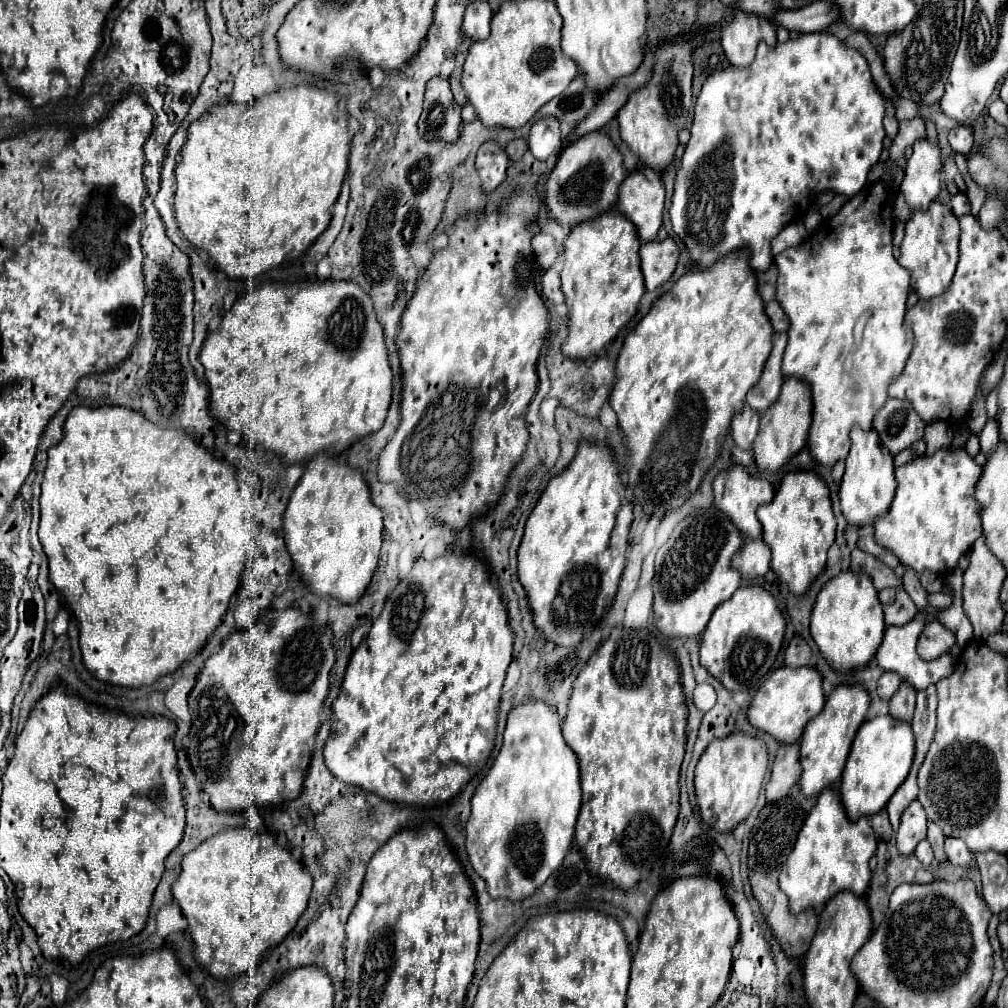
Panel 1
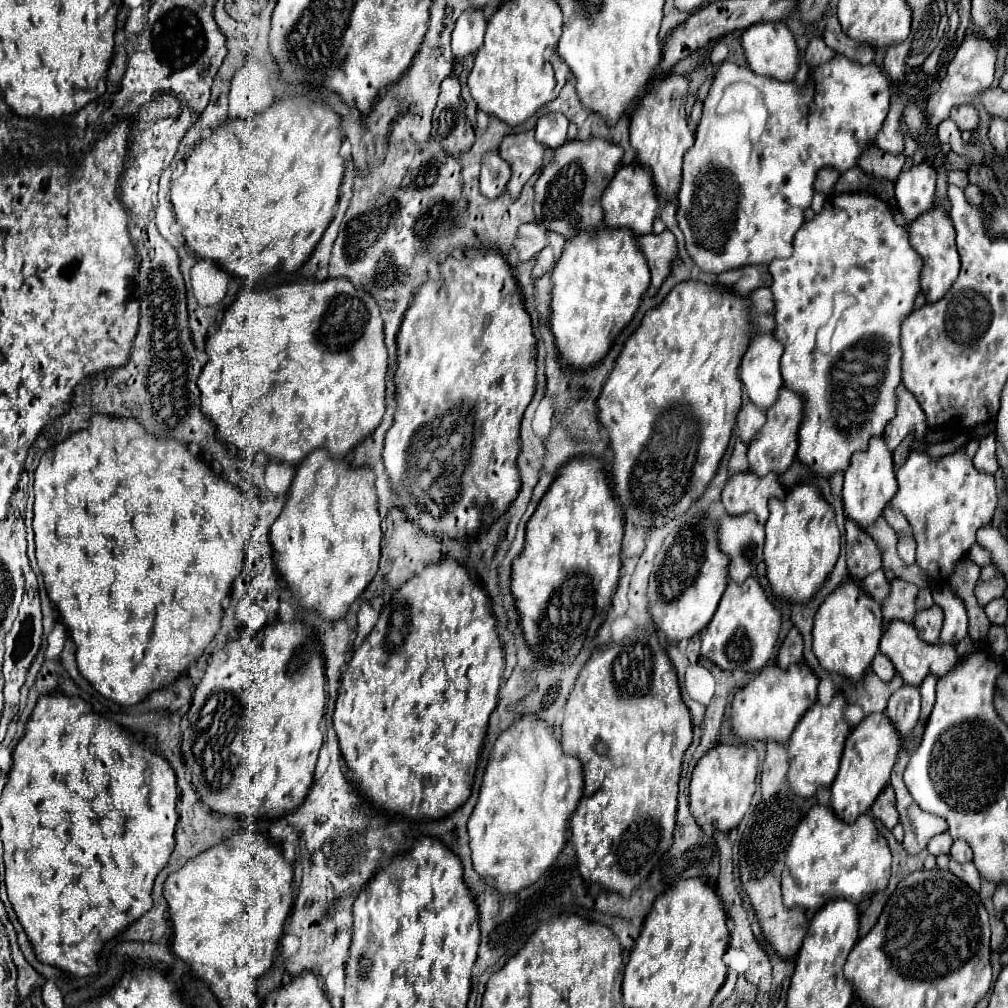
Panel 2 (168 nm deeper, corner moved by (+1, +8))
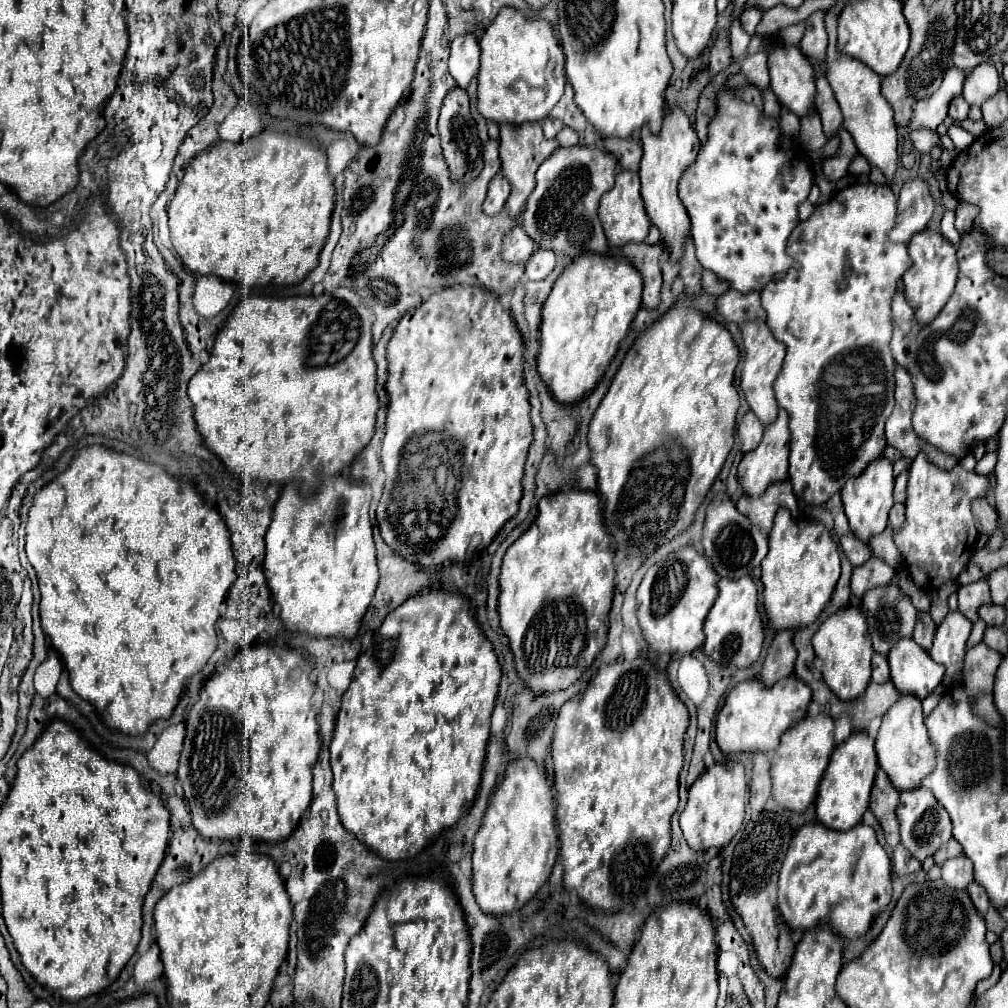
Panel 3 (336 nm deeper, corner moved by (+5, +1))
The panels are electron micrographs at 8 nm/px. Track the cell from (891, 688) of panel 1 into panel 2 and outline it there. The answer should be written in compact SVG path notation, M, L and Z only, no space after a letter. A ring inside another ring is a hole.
M878 653L878 655L874 657L874 661L872 661L872 671L874 671L882 681L890 681L890 679L896 675L892 661L890 661L886 655L882 655L882 653Z

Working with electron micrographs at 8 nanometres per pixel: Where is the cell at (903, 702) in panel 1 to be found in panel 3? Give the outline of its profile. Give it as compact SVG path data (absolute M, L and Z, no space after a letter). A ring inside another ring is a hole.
M902 694L898 702L884 714L882 726L876 738L876 754L880 768L888 774L896 790L918 790L922 780L934 770L936 748L930 742L930 734L924 726L922 702L916 696Z

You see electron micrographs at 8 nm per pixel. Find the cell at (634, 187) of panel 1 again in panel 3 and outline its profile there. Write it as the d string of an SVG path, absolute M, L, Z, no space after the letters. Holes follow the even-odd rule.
M622 170L616 176L616 184L610 192L602 194L600 198L600 206L598 206L598 216L600 222L604 226L606 238L610 246L624 246L630 242L642 242L648 236L648 228L650 228L650 220L648 214L644 210L644 202L640 196L640 176L638 172L632 170Z

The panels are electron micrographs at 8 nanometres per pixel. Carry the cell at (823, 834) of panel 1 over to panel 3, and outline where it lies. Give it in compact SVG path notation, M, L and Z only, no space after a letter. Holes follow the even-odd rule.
M820 822L806 824L798 830L798 834L792 838L786 858L782 862L780 870L780 882L778 882L778 910L786 924L796 930L814 930L820 924L826 924L832 928L834 934L854 940L868 932L872 920L888 908L892 900L892 880L890 880L890 858L888 852L880 846L876 832L872 826L856 824L852 830L838 832L822 826Z

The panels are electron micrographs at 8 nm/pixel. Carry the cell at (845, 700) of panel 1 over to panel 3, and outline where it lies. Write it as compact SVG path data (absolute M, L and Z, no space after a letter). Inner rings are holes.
M818 714L816 718L804 718L802 722L798 722L796 726L792 726L782 734L770 766L772 796L782 808L792 812L804 812L814 802L818 792L818 782L834 750L832 730L834 730L834 720L826 714Z

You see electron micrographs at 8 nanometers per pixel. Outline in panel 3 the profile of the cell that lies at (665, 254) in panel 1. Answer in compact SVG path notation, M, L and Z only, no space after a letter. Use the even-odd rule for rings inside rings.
M626 244L620 250L622 258L626 258L642 276L644 280L644 294L642 304L644 308L656 308L660 304L660 286L662 286L662 272L660 272L660 256L664 254L662 244L648 246L640 244Z

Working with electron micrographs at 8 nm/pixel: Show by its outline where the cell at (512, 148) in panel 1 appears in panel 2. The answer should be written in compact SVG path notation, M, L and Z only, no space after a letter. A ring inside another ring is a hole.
M524 131L516 135L504 137L500 143L500 155L510 163L512 177L508 181L508 193L512 199L516 199L524 187L524 183L534 175L538 167L544 165L548 149L536 143L534 131Z

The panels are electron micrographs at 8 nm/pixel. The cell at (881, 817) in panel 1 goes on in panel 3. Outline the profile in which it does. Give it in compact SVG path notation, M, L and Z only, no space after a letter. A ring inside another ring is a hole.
M878 768L874 786L872 786L872 796L870 796L870 810L878 818L880 826L884 828L886 842L894 848L900 844L898 836L898 820L896 820L896 808L898 808L900 792L890 786L890 780L886 778L884 770Z

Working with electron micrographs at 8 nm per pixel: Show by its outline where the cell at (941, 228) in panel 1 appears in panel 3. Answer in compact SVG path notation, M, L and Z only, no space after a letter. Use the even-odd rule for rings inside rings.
M924 230L918 232L918 236L914 236L908 244L908 252L912 258L912 266L906 270L904 274L904 296L908 300L908 304L914 308L914 318L920 326L930 324L940 310L944 308L944 304L948 302L948 298L954 292L954 284L956 284L956 274L958 274L958 260L956 260L956 248L940 234L934 230Z

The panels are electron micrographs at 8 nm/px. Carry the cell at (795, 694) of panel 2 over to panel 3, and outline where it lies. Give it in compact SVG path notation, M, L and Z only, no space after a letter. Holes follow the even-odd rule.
M758 678L738 682L726 696L724 706L716 718L716 742L724 754L736 752L764 752L772 754L780 742L780 734L806 718L806 708L810 704L810 688L794 678L782 678L774 686L766 688Z

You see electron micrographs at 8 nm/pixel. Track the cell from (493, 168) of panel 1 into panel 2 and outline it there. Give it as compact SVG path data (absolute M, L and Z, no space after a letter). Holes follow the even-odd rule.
M488 151L482 157L482 175L480 175L480 191L488 199L496 199L510 179L510 165L500 157L498 151Z

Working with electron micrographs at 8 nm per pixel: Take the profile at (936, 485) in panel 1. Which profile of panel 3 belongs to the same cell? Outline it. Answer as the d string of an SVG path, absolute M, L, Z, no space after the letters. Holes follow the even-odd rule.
M918 454L912 462L906 496L906 520L892 532L892 538L904 558L910 578L918 588L938 590L948 580L958 578L970 562L978 536L972 516L972 500L976 496L984 496L986 490L988 478L976 472L966 472L960 464L952 470L940 470L928 462L926 454Z

